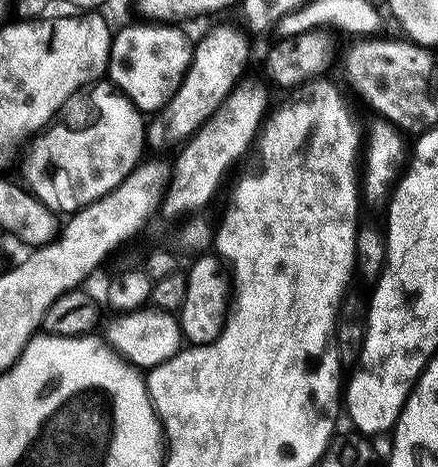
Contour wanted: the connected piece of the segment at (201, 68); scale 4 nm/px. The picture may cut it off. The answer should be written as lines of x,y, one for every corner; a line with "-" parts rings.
212,27
200,40
195,40
192,60
184,74
182,85
178,85
168,104
161,111
155,112
147,124
146,143
149,148
175,148
191,139
196,130
215,113
218,105
226,101
236,84
245,78
249,36
243,30
240,31
234,27

